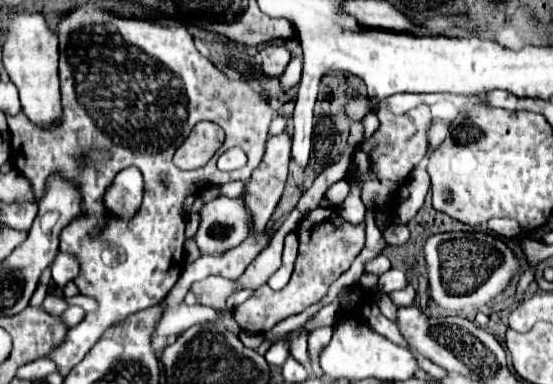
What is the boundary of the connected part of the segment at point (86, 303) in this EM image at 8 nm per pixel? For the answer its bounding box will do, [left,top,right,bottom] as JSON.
[68,295,98,311]

